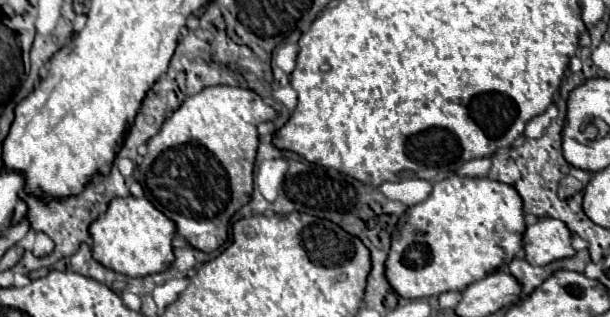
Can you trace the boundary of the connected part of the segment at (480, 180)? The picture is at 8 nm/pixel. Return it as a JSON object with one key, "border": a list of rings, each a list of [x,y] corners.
{"border":[[[448,177],[444,181],[438,181],[434,183],[434,189],[430,193],[430,197],[414,207],[410,207],[406,211],[406,215],[400,219],[400,223],[394,227],[392,231],[392,247],[390,247],[390,253],[388,253],[388,261],[386,261],[386,279],[390,281],[390,285],[396,289],[396,293],[400,297],[406,297],[406,299],[424,299],[424,297],[432,297],[432,295],[440,295],[440,293],[446,293],[446,291],[462,291],[466,289],[470,283],[474,281],[480,281],[482,277],[498,271],[498,269],[506,269],[508,263],[524,249],[522,247],[522,237],[524,237],[524,231],[526,231],[526,221],[524,221],[524,209],[522,209],[522,197],[518,195],[518,191],[512,187],[512,185],[506,185],[506,183],[500,183],[500,181],[492,181],[488,177]]]}

